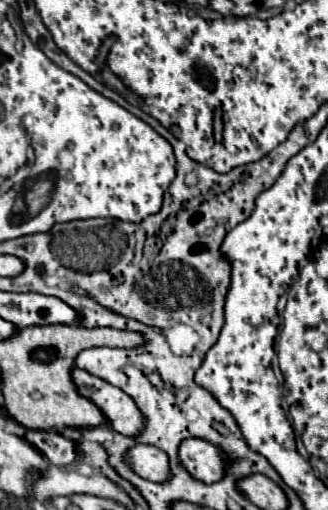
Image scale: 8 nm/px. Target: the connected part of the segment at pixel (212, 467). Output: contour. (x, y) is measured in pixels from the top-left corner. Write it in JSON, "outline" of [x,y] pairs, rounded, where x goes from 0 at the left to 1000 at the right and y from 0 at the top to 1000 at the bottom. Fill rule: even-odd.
{"outline":[[[564,861],[546,876],[546,892],[564,920],[619,947],[674,943],[698,920],[698,900],[686,888],[625,861]]]}

